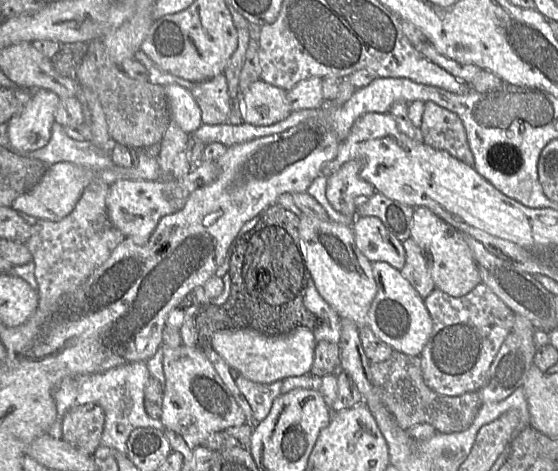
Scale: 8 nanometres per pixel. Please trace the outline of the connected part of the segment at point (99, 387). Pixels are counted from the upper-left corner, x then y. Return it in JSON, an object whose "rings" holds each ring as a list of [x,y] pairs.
{"rings":[[[141,361],[123,364],[101,373],[83,374],[74,378],[65,378],[56,394],[57,417],[49,427],[48,433],[56,439],[62,439],[63,416],[73,407],[94,403],[101,406],[104,410],[104,427],[100,445],[114,448],[126,454],[129,436],[127,436],[128,431],[121,433],[118,430],[118,426],[122,425],[121,421],[123,420],[119,416],[119,413],[123,413],[128,417],[129,412],[141,412],[141,409],[143,409],[142,397],[144,397],[144,391],[149,380],[150,372],[147,364]]]}

